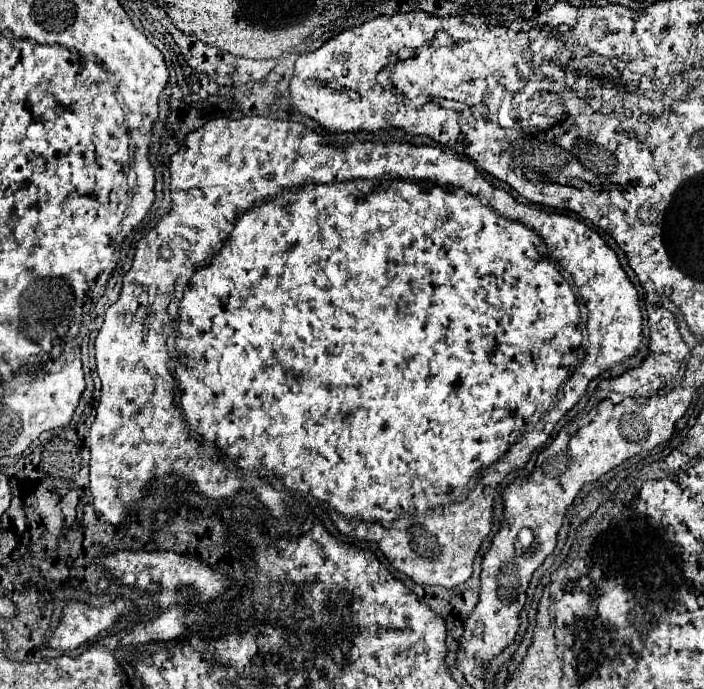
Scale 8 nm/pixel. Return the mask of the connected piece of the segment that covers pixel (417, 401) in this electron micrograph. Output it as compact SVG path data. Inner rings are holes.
M250 115L250 117L242 117L242 119L226 119L226 117L220 117L220 119L212 119L212 121L208 121L208 123L206 123L206 125L204 125L204 127L200 127L200 129L196 129L196 131L192 131L192 133L188 133L188 135L186 135L186 139L184 139L184 143L182 143L182 147L180 147L180 149L178 149L178 153L174 153L174 155L172 155L172 157L170 157L170 179L172 179L172 183L170 183L170 195L172 195L172 207L170 207L170 211L168 211L168 213L166 213L166 215L164 215L164 217L162 217L162 219L160 219L160 221L158 221L158 225L156 225L156 227L154 227L154 229L152 229L152 231L150 231L150 233L148 233L148 235L146 235L146 237L142 237L142 239L140 239L140 241L138 241L138 245L136 245L136 255L134 255L134 263L132 263L132 267L130 267L130 271L128 271L128 273L126 273L126 275L124 275L124 285L122 285L122 291L120 291L120 297L118 297L118 301L116 301L116 303L114 303L114 305L112 305L112 307L110 307L110 309L108 309L108 311L106 311L106 317L104 317L104 325L102 325L102 329L100 329L100 333L98 333L98 337L96 337L96 343L94 343L94 347L96 347L96 371L98 371L98 375L100 375L100 381L102 381L102 395L100 395L100 403L98 403L98 413L96 413L96 419L94 419L94 423L92 423L92 427L90 427L90 433L88 433L88 439L86 439L86 443L88 443L88 447L90 447L90 453L92 453L92 459L90 459L90 491L92 491L92 481L96 481L96 489L108 489L108 517L104 517L104 519L106 519L106 521L110 521L110 523L114 523L114 525L118 525L118 523L122 523L122 519L124 519L124 517L126 517L126 513L128 513L128 511L130 511L130 507L132 507L132 505L134 505L134 503L136 503L136 499L140 499L140 497L142 497L142 495L144 495L144 489L146 489L146 485L148 485L148 483L150 483L150 481L152 481L152 479L154 479L154 477L156 477L156 475L160 475L160 477L162 477L162 475L166 475L166 473L178 473L178 475L184 475L184 477L186 477L186 479L188 479L188 481L190 481L190 483L194 483L194 485L192 485L192 487L194 487L194 489L196 489L196 491L198 491L198 493L202 493L202 495L204 495L204 497L212 497L212 499L220 499L220 497L232 497L232 495L234 495L234 493L236 493L236 491L240 491L240 489L246 489L246 487L254 487L254 491L256 491L256 493L258 493L258 495L260 495L260 501L262 501L262 503L264 503L264 505L266 505L266 507L268 507L268 509L270 509L270 513L272 513L272 515L274 515L274 517L278 517L278 519L280 519L280 517L289 517L289 516L290 516L290 514L291 514L291 510L290 510L290 503L289 503L289 500L291 500L291 498L290 498L290 494L289 494L289 493L288 493L288 492L283 492L283 491L278 491L278 490L276 490L276 489L275 489L275 488L274 488L274 487L273 487L273 486L272 486L272 485L270 485L270 483L264 483L264 481L262 481L262 479L260 479L260 477L258 477L258 475L256 475L256 473L254 473L254 475L244 475L244 477L242 477L242 473L240 473L240 469L247 469L247 468L248 468L248 467L256 467L256 469L258 469L258 471L262 471L262 473L276 473L276 475L278 475L278 477L280 477L280 479L282 479L282 483L284 483L284 485L286 485L286 487L290 487L290 491L298 491L298 493L308 493L308 495L312 495L312 497L316 497L316 499L318 499L318 501L326 501L326 503L330 503L330 505L332 505L332 507L334 507L334 509L336 509L336 511L340 511L340 513L342 513L342 515L346 515L346 517L348 517L348 519L356 519L356 521L380 521L380 523L390 523L390 521L394 521L394 519L396 519L396 517L398 517L398 515L400 515L400 513L410 513L410 515L402 515L402 517L400 517L400 519L396 519L396 521L394 521L394 523L392 523L392 527L384 527L384 525L380 525L380 523L350 523L350 533L346 533L346 535L350 535L350 537L356 537L356 539L360 539L360 541L374 541L374 543L378 543L378 547L380 547L380 551L382 551L382 553L384 553L384 555L386 555L386 559L388 559L388 561L390 561L390 565L392 565L392 567L394 567L394 569L398 569L398 571L402 571L402 573L406 573L406 575L408 575L408 577L410 577L410 579L412 579L412 581L416 581L416 583L424 583L424 585L442 585L442 587L448 587L448 589L450 589L450 587L456 587L456 585L460 585L460 583L464 583L464 581L468 581L468 579L470 579L470 575L472 575L472 561L474 561L474 555L476 555L476 551L478 551L478 549L480 549L480 545L482 545L482 541L484 541L484 537L486 537L486 535L488 535L488 533L490 533L490 527L492 527L492 503L494 503L494 491L496 491L496 487L498 487L498 485L500 485L500 483L502 483L502 479L504 479L504 477L506 477L506 475L508 475L508 473L510 473L510 471L512 471L512 469L518 469L518 467L522 467L522 465L524 465L524 463L526 463L526 461L528 461L528 459L530 459L530 453L532 453L532 451L534 451L534 449L538 449L538 447L542 447L542 445L544 445L544 443L546 443L546 441L548 441L548 437L550 437L550 433L552 433L552 429L554 429L554 425L556 425L556 421L558 421L558 419L560 419L560 417L562 417L562 415L564 415L564 413L566 413L566 411L568 411L568 409L572 409L572 407L574 407L574 405L576 405L576 403L578 403L578 399L580 399L580 397L582 397L582 395L584 395L584 393L586 393L586 387L588 387L588 383L590 383L590 379L594 379L594 377L596 377L596 375L600 375L600 373L604 373L604 371L606 371L606 369L612 369L612 367L614 367L614 365L618 365L618 363L622 363L622 361L624 361L624 359L628 359L628 357L632 357L632 355L634 355L634 353L636 353L636 351L638 351L638 345L640 345L640 341L642 341L642 313L640 313L640 307L638 307L638 293L636 293L636 289L634 289L634 285L632 285L632 283L630 283L630 279L628 279L628 277L626 277L626 273L624 273L624 269L622 269L622 267L620 267L620 263L618 263L618 257L616 257L616 253L614 253L614 251L612 251L612 249L610 249L610 247L608 247L608 245L606 245L606 243L604 243L604 239L602 239L602 237L600 237L600 235L598 235L598 233L596 233L596 231L592 231L592 229L590 229L590 227L588 227L588 225L584 225L584 223L582 223L582 221L580 221L580 220L578 220L578 219L574 219L574 218L572 218L572 217L570 217L570 216L569 216L569 215L567 215L567 214L564 214L564 213L558 213L558 212L555 212L555 213L554 213L554 212L548 212L548 211L542 211L542 209L538 209L538 207L534 207L534 205L532 205L532 204L524 204L524 203L522 203L522 202L519 202L519 201L517 201L517 200L516 200L516 199L514 199L514 198L513 198L513 197L512 197L512 196L511 196L511 195L510 195L510 194L508 194L508 193L507 193L507 192L506 192L506 191L502 191L502 189L496 189L496 187L492 187L492 185L490 185L490 183L488 183L488 181L486 181L486 179L484 179L484 177L482 177L482 175L480 175L480 173L478 173L478 171L476 171L476 167L474 167L474 165L472 165L472 163L468 163L468 161L462 161L462 159L458 159L458 157L450 157L450 153L444 153L444 151L442 151L442 149L440 149L440 147L432 147L432 145L424 145L424 147L416 147L416 145L410 145L410 143L406 143L406 141L402 141L402 143L400 143L400 141L396 141L396 143L352 143L352 145L346 145L346 147L344 147L344 145L324 145L324 139L322 139L322 135L318 135L318 133L316 133L316 131L312 131L312 129L310 129L310 127L306 127L306 125L302 125L302 123L296 123L296 121L284 121L284 119L270 119L270 117L260 117L260 115ZM470 193L472 193L472 195L474 195L474 197L478 197L478 199L486 199L486 201L488 201L488 205L492 205L492 209L490 209L490 207L486 207L486 205L482 205L482 203L480 203L480 201L478 201L478 199L474 199L474 197L472 197L472 195L470 195ZM532 229L533 229L533 230L534 230L534 231L535 231L535 230L536 230L536 232L537 232L537 233L538 233L538 234L539 234L539 235L540 235L540 236L541 236L541 237L542 237L542 239L543 239L543 240L544 240L544 242L545 242L545 244L546 244L546 245L547 245L547 247L548 247L548 249L550 249L550 255L552 255L552 257L556 257L556 261L560 261L560 263L562 263L562 269L564 269L564 271L566 271L566 273L570 273L570 277L572 277L572 279L574 279L574 285L576 285L576 287L578 287L578 291L580 291L580 303L584 303L584 305L586 305L586 309L588 309L588 323L586 323L586 331L588 331L588 345L586 345L586 355L584 355L584 359L582 359L582 361L580 361L580 363L578 363L578 355L580 355L580 349L582 349L582 341L584 341L584 337L582 337L582 331L580 331L580 309L578 309L578 303L576 303L576 297L574 297L574 293L572 293L572 289L570 289L570 285L568 285L568 283L566 283L566 279L564 279L564 277L562 277L562 273L560 273L560 265L558 265L558 263L556 263L556 261L554 261L554 259L552 259L552 257L550 257L550 255L546 255L546 253L548 253L548 249L546 249L546 245L544 245L544 243L542 243L542 241L540 241L540 237L538 237L538 235L536 235L536 233L534 233L534 231L532 231ZM184 273L188 273L188 275L192 275L192 273L194 273L194 275L192 275L192 279L190 279L190 285L188 285L188 293L186 293L186 291L184 291L184 297L182 297L182 301L180 301L180 323L178 323L178 339L176 339L176 357L174 357L174 355L172 355L172 351L170 351L170 349L168 349L168 337L170 337L170 335L172 335L172 333L174 333L174 331L176 331L176 327L174 327L174 325L176 325L176 321L174 321L174 319L172 319L172 317L170 317L170 313L168 313L168 305L170 305L170 303L172 303L172 299L174 299L174 297L176 297L176 281L178 281L178 277L180 277L180 275L184 275ZM172 357L174 357L174 359L178 359L178 365L176 365L176 371L174 371L174 373L172 373L172 371L170 371L170 361L172 361ZM560 385L562 385L562 395L560 395L560 397L558 397L558 399L556 399L556 407L552 407L552 413L546 413L546 415L544 415L544 423L542 423L542 427L540 427L540 431L530 431L530 433L524 433L524 431L526 431L526 427L528 427L528 423L536 423L536 421L538 421L538 419L540 419L540 417L542 417L542 413L544 413L544 411L546 411L546 409L548 409L548 407L550 407L550 405L552 405L552 401L554 401L554 397L556 397L556 393L558 393L558 387L560 387ZM174 389L176 389L176 391L178 391L178 401L180 401L180 407L182 407L182 411L184 411L184 417L186 417L186 421L184 421L184 417L180 417L180 407L176 407L176 395L174 395ZM200 439L202 439L202 441L208 441L208 443L214 443L214 445L216 445L216 447L218 447L218 449L216 449L216 447L206 447L206 445L204 445L204 443L202 443L202 441L200 441ZM482 469L484 469L484 473L482 473L482 475L480 475L480 479L478 479L478 483L476 483L476 485L474 485L474 487L472 487L472 489L470 489L470 491L468 491L468 487L470 487L470 483L472 483L472 481L474 481L474 479L476 479L476 475L478 475L478 473L480 473L480 471L482 471Z

